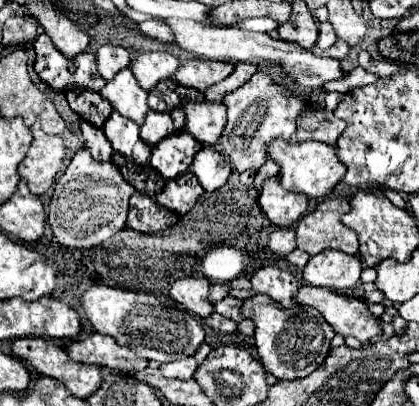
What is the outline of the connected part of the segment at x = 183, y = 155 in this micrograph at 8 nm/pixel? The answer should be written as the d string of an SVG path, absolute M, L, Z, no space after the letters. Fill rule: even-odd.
M177 132L177 136L169 136L169 140L161 140L151 154L151 166L165 178L173 180L185 174L193 162L193 156L203 148L197 144L193 136L187 132Z

